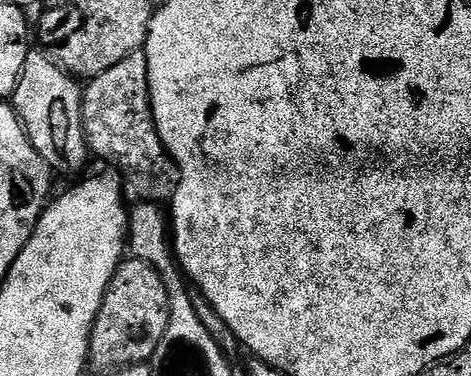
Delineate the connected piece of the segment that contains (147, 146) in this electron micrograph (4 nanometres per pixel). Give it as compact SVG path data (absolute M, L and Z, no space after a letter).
M144 50L123 57L119 65L111 65L107 73L99 73L84 84L81 97L81 124L85 130L88 150L91 149L99 158L106 159L111 166L126 171L126 175L123 175L123 195L130 204L134 205L142 200L161 201L164 195L166 198L170 194L171 160L161 144L161 138L153 120L153 107L149 103L147 57Z

